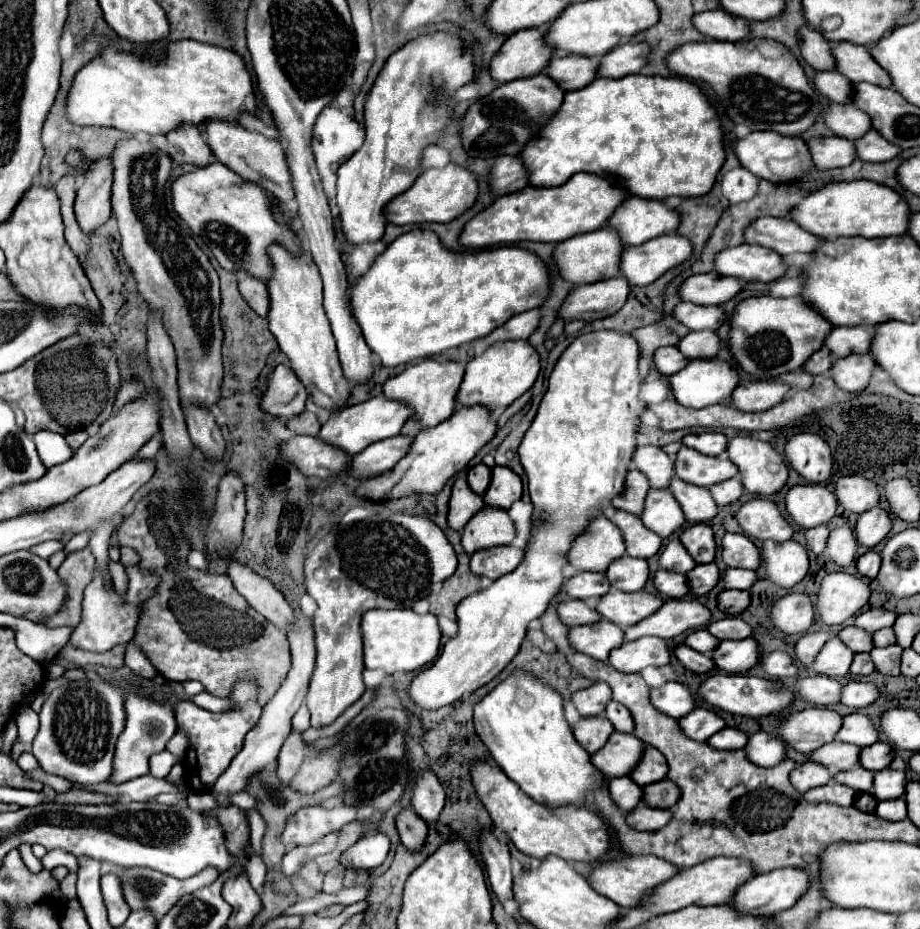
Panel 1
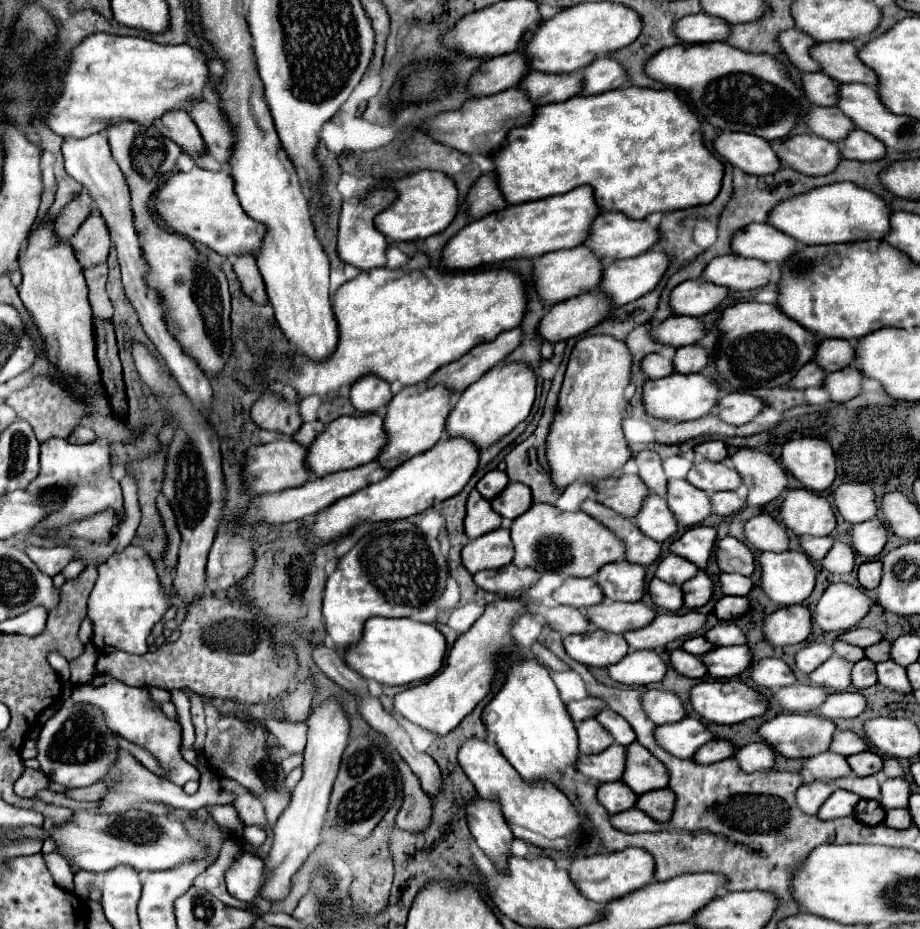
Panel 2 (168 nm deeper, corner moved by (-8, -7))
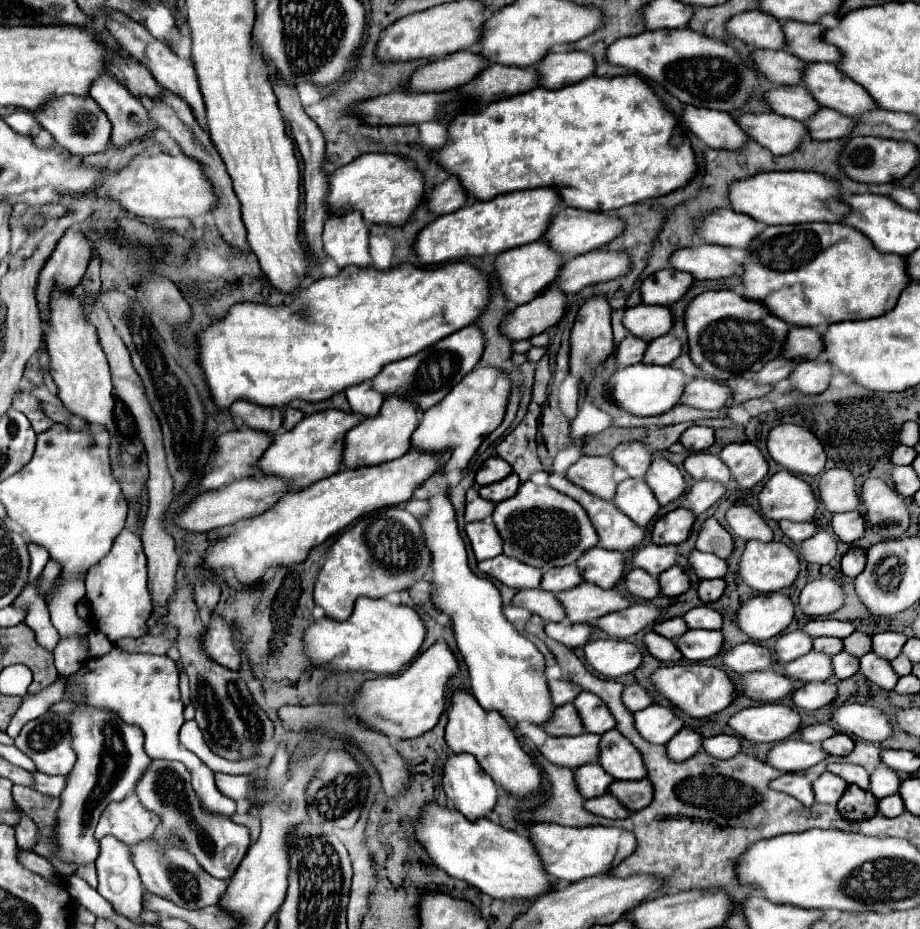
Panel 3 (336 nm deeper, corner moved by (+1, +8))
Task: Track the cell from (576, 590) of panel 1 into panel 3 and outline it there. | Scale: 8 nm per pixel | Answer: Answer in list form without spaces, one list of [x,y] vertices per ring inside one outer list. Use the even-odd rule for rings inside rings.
[[[567,565],[563,569],[549,569],[541,579],[541,589],[559,593],[559,591],[573,589],[581,583],[583,583],[583,577],[581,577],[581,571],[577,569],[577,565]]]

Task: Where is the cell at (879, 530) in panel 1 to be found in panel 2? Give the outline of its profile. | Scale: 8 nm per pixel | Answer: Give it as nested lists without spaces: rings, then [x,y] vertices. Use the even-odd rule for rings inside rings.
[[[868,520],[852,528],[852,546],[860,556],[874,558],[882,552],[888,540],[888,532],[880,520]]]

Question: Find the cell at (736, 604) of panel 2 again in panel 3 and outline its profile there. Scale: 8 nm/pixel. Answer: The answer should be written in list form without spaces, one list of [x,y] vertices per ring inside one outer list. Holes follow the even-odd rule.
[[[709,579],[699,583],[699,599],[703,603],[713,603],[725,593],[725,581],[723,579]]]

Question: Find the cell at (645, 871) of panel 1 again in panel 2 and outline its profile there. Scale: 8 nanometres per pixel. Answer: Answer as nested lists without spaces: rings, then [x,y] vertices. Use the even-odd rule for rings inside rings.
[[[624,848],[618,852],[608,854],[594,854],[594,856],[576,856],[570,860],[568,866],[570,880],[578,888],[582,896],[592,902],[608,904],[614,898],[622,898],[654,880],[654,860],[642,848]]]

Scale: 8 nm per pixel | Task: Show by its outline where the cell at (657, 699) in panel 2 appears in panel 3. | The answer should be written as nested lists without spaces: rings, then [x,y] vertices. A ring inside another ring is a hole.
[[[633,683],[633,685],[625,687],[625,691],[623,691],[623,703],[631,711],[641,711],[641,709],[649,707],[653,703],[653,699],[651,699],[651,695],[639,683]]]

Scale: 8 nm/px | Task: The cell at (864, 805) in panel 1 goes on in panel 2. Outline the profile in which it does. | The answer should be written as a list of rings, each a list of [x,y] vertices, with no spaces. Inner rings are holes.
[[[860,800],[854,808],[854,814],[852,814],[858,822],[866,824],[866,826],[876,826],[880,822],[884,822],[884,816],[886,816],[886,810],[876,802],[876,800]]]

